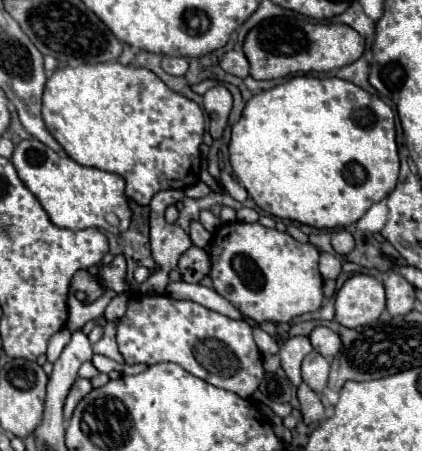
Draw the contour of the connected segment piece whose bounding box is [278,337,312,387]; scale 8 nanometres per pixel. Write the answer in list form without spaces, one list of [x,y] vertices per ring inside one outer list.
[[[290,337],[284,347],[280,349],[280,361],[282,361],[282,369],[286,371],[286,377],[298,387],[302,383],[302,375],[300,375],[300,365],[302,359],[312,351],[312,343],[308,341],[308,337]]]

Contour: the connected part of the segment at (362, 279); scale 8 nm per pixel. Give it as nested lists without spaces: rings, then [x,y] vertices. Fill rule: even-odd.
[[[356,273],[336,293],[336,321],[344,327],[368,325],[376,321],[384,309],[384,285],[372,275]]]

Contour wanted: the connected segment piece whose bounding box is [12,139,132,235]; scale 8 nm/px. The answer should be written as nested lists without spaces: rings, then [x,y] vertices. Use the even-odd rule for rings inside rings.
[[[38,139],[20,141],[20,145],[14,149],[12,163],[24,185],[36,195],[36,199],[50,215],[54,225],[64,229],[96,227],[116,235],[128,231],[132,221],[132,209],[124,193],[126,181],[120,175],[92,167],[82,167],[70,157],[60,157],[56,151],[52,151]],[[108,213],[114,213],[118,217],[118,225],[110,225],[106,221]]]

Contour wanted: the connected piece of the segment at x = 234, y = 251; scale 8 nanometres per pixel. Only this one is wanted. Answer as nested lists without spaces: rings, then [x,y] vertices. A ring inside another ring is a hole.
[[[228,223],[220,225],[218,231],[214,231],[212,241],[208,245],[208,255],[212,261],[210,279],[214,283],[214,289],[226,297],[238,311],[242,311],[246,317],[254,319],[256,323],[290,323],[294,317],[300,317],[304,313],[318,311],[322,307],[324,295],[322,295],[322,275],[318,271],[318,249],[310,243],[300,243],[292,239],[288,233],[280,233],[276,229],[262,227],[260,223]]]

